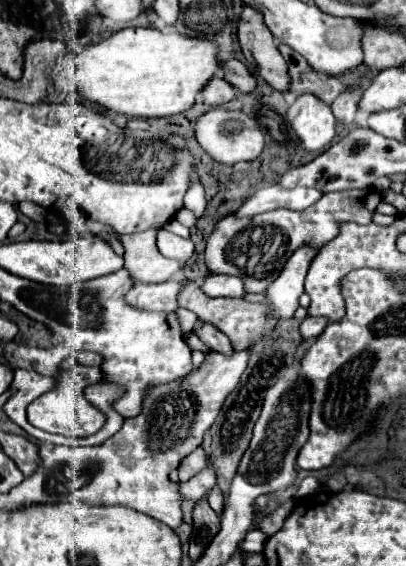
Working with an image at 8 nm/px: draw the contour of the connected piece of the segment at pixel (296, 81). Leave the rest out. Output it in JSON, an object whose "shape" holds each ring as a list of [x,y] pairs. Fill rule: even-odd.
{"shape":[[[279,45],[279,51],[289,65],[289,77],[291,77],[289,91],[295,97],[299,97],[303,93],[313,93],[315,97],[319,97],[321,101],[331,105],[343,91],[349,89],[337,77],[315,71],[299,53],[295,53],[287,45]]]}

